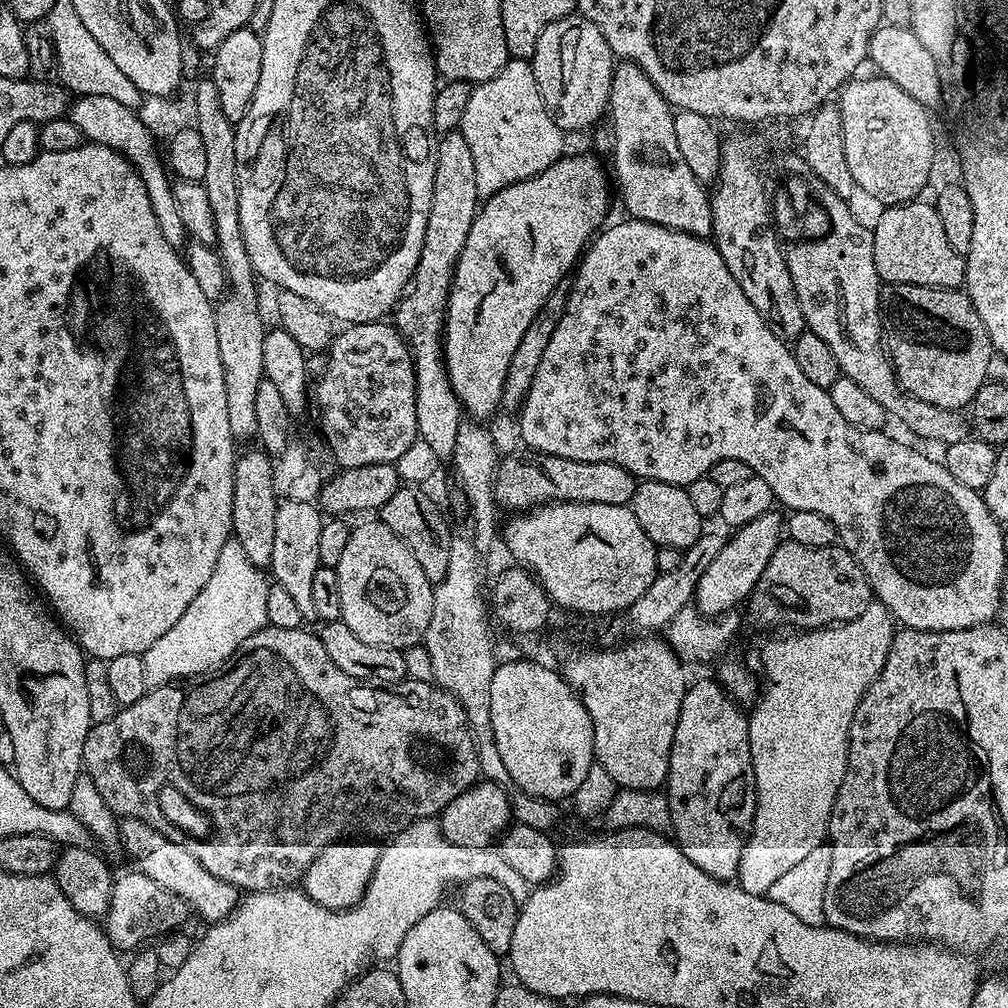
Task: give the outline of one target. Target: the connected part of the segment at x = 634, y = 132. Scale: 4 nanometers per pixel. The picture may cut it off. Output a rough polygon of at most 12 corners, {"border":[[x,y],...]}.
{"border":[[637,64],[613,67],[614,180],[633,220],[711,237],[712,201]]}

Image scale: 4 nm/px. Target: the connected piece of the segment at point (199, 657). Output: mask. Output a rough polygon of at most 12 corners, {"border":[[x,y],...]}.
{"border":[[234,538],[142,653],[149,688],[203,676],[269,627],[269,577]]}

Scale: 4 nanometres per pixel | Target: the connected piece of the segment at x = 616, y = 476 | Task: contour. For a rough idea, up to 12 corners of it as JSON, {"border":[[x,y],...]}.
{"border":[[524,450],[496,469],[501,509],[631,505],[637,477],[610,462]]}

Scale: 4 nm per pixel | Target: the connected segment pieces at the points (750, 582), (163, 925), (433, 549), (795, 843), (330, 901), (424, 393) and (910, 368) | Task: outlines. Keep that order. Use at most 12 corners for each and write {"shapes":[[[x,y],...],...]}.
{"shapes":[[[773,510],[735,529],[698,578],[694,608],[715,618],[752,595],[782,543]],[[138,870],[117,875],[102,920],[120,954],[164,936],[190,914]],[[420,486],[378,509],[435,586],[450,570],[454,535]],[[883,604],[776,636],[748,721],[738,883],[825,923],[852,717]],[[376,842],[328,844],[302,891],[332,912],[355,908],[380,865]],[[459,130],[439,141],[422,254],[394,309],[416,434],[451,461],[462,423],[444,318],[481,200]],[[884,284],[896,381],[964,410],[990,334],[967,291]]]}

